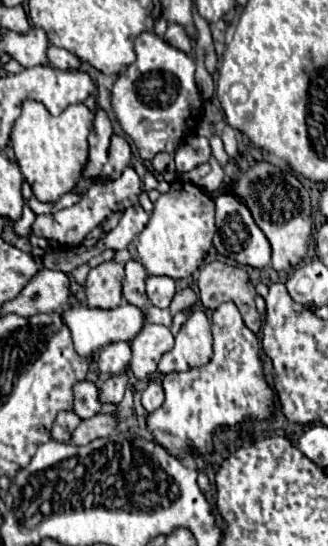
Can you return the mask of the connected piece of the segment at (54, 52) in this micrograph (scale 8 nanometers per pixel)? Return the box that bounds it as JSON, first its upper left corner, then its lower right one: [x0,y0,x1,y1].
[46,45,82,69]

